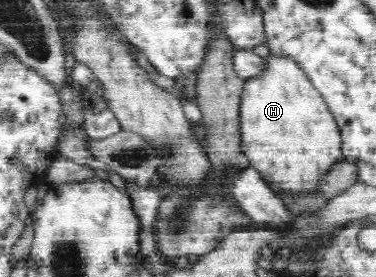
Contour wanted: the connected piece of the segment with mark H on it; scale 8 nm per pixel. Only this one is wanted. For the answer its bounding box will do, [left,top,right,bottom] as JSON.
[240,55,343,202]

